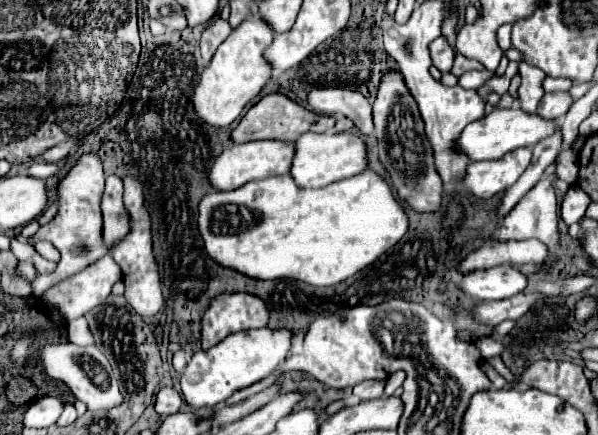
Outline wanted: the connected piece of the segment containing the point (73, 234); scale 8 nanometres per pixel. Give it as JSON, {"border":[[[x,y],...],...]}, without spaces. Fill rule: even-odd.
{"border":[[[86,153],[80,157],[80,161],[70,169],[70,173],[58,185],[58,207],[60,207],[58,215],[44,227],[40,227],[40,231],[36,233],[36,237],[50,239],[50,243],[60,251],[62,257],[60,257],[56,269],[48,275],[36,275],[36,271],[30,263],[18,265],[18,275],[22,275],[28,283],[36,277],[30,283],[34,297],[40,299],[40,295],[46,293],[52,285],[56,285],[64,279],[70,279],[70,275],[86,269],[88,265],[96,263],[98,259],[102,259],[108,253],[108,247],[102,239],[102,209],[100,209],[102,193],[104,193],[102,163],[94,153]],[[70,269],[74,269],[74,271],[70,271]]]}

